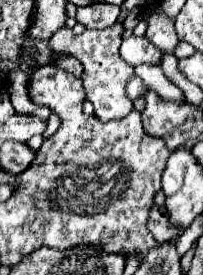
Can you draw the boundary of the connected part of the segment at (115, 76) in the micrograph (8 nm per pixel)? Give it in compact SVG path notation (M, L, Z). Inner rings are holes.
M113 23L113 27L107 27L107 29L87 29L81 35L75 35L69 27L63 27L49 39L49 45L53 51L73 55L75 59L81 61L81 65L85 69L83 83L85 83L87 99L93 103L95 115L101 121L123 119L133 109L131 99L125 93L125 87L135 73L133 73L133 67L123 63L123 59L119 57L119 45L123 41L123 31L125 29L121 23Z

